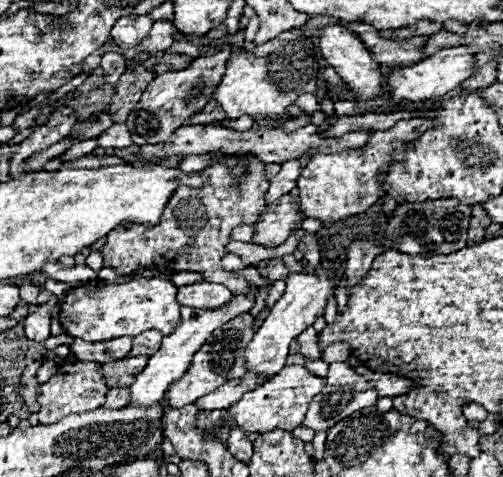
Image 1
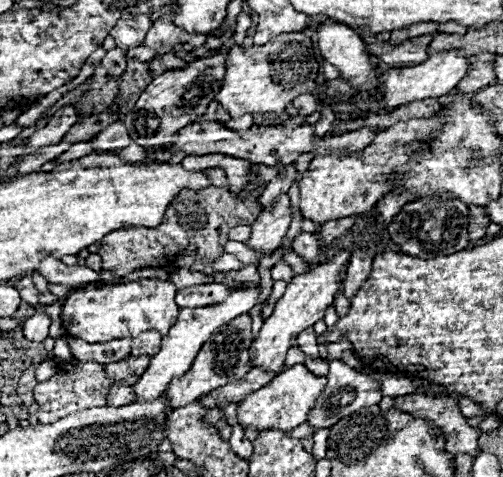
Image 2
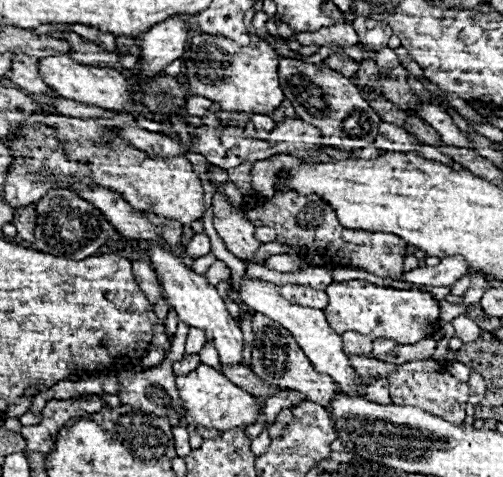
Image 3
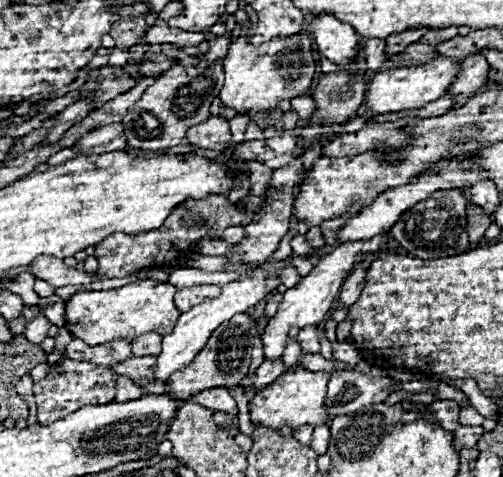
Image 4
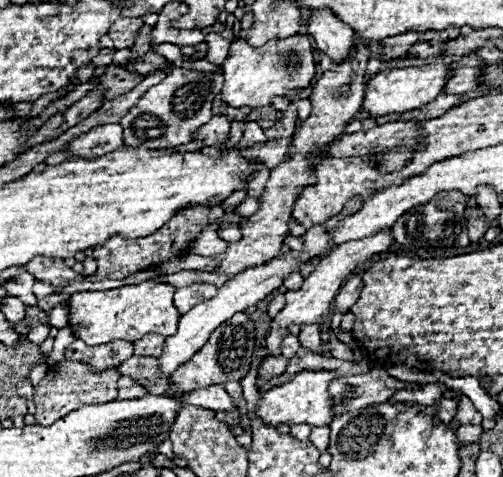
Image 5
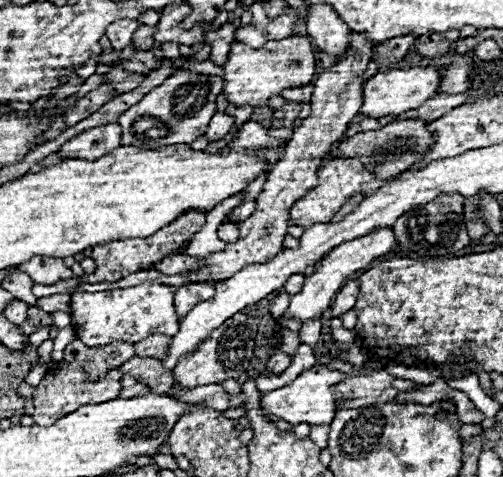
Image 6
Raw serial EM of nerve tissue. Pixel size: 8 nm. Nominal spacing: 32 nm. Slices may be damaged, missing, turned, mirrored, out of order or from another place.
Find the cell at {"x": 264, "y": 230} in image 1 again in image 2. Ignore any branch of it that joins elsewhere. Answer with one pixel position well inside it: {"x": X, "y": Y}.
{"x": 267, "y": 232}

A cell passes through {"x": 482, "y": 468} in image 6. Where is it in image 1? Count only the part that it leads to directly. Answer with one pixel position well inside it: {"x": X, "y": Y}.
{"x": 485, "y": 470}

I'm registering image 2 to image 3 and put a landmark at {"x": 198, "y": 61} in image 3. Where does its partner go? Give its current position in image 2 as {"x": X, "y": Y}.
{"x": 304, "y": 61}

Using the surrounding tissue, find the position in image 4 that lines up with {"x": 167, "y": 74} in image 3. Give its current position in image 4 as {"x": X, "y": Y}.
{"x": 335, "y": 74}

